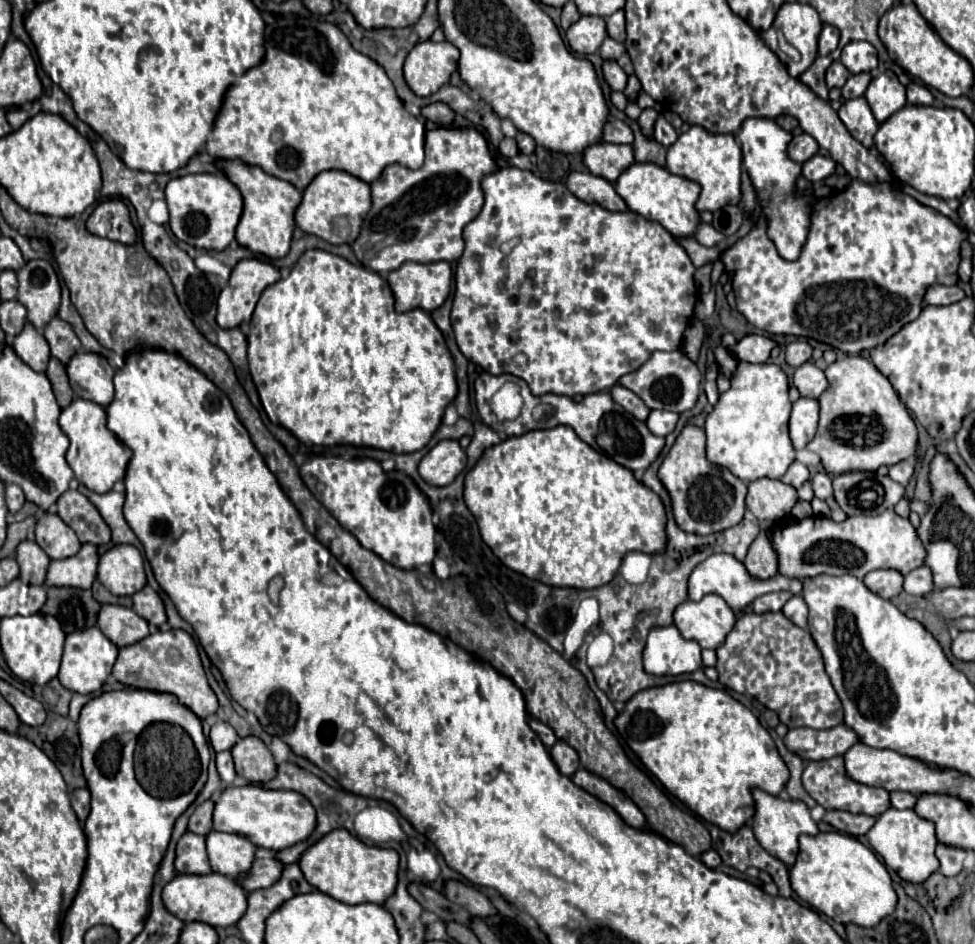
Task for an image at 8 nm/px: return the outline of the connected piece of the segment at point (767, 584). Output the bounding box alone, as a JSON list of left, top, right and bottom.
[688,553,802,611]

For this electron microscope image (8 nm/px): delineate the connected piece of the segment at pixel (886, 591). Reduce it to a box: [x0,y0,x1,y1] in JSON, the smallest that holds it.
[864,569,904,599]

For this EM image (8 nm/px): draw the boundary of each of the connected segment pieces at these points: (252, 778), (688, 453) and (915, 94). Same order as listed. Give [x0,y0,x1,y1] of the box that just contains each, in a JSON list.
[[232,737,276,783],[658,425,746,535],[906,83,934,105]]

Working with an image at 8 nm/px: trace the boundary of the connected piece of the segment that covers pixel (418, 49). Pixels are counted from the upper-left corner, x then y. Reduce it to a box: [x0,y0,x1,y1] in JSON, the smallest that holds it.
[404,41,460,97]

